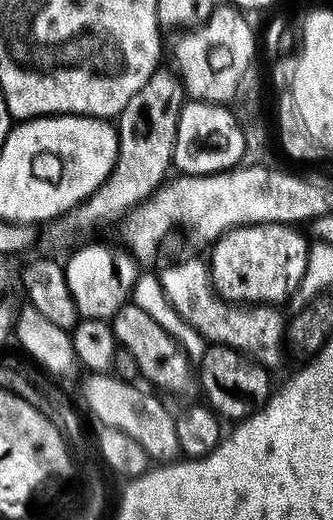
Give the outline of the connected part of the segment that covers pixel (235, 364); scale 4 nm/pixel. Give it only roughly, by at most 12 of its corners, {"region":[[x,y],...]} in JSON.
{"region":[[225,345],[198,361],[203,400],[232,423],[274,392],[269,370]]}

